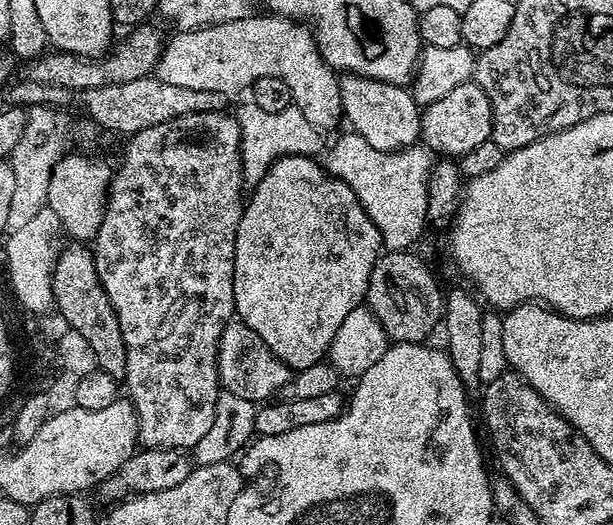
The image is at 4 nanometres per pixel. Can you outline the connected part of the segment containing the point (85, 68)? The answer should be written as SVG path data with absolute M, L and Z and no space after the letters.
M144 21L132 26L130 31L131 36L128 37L127 43L121 44L120 47L112 46L110 50L98 57L73 55L69 51L59 51L54 53L55 55L48 54L46 57L32 62L28 66L31 68L28 69L27 75L35 82L35 85L66 87L71 93L78 93L101 85L146 79L159 64L159 57L163 54L165 46L165 35L162 35L151 24L151 21Z

